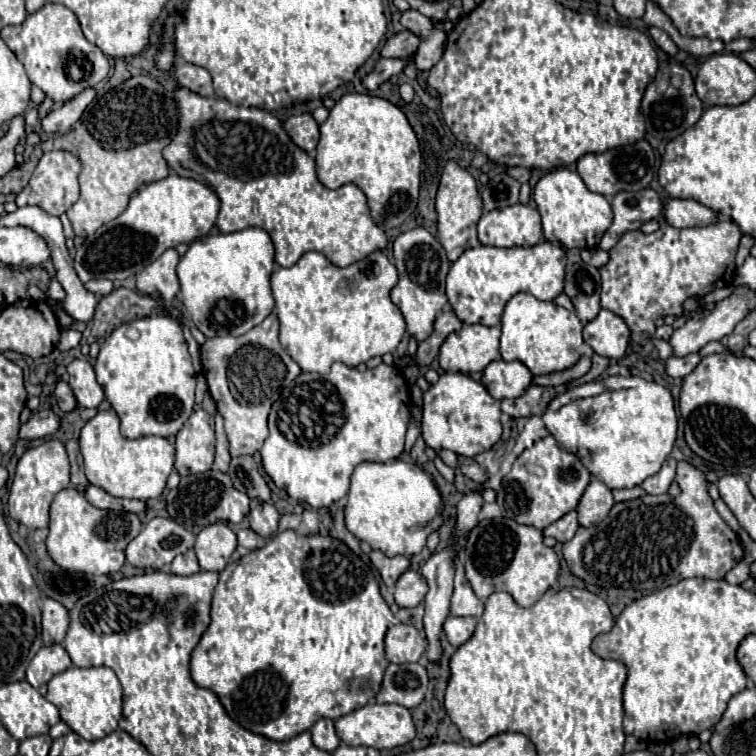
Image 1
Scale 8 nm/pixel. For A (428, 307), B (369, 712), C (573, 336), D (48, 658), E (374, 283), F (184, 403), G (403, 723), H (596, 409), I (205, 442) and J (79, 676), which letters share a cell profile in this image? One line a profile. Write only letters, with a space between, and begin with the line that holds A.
A
B G
C
D
E
F
H
I
J

